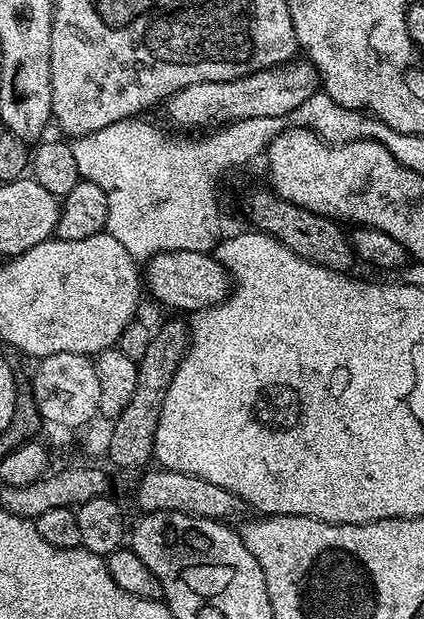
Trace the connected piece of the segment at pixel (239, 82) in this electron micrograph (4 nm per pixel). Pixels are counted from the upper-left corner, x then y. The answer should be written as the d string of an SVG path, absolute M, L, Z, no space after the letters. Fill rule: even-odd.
M295 59L293 61L286 62L285 65L273 65L271 69L261 69L255 73L249 73L244 75L240 79L232 79L231 81L205 81L204 83L192 83L188 87L184 87L180 91L176 91L167 97L164 102L164 108L166 108L166 113L175 121L178 125L206 125L209 121L222 121L218 123L229 123L232 121L239 121L240 119L264 119L265 117L281 117L287 118L289 115L292 115L295 110L298 109L300 103L304 103L304 99L308 99L313 95L316 90L319 88L320 82L318 79L318 70L315 69L314 64L305 59Z

